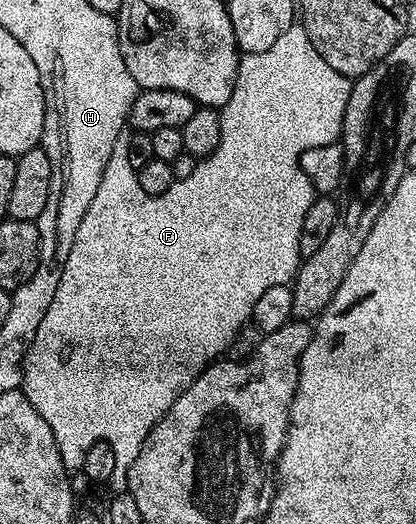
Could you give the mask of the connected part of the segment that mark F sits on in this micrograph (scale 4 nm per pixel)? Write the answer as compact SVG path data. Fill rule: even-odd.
M293 25L288 31L281 33L274 45L265 49L265 53L253 53L240 58L239 71L235 75L235 91L221 109L221 145L213 149L208 159L196 162L190 177L175 180L165 193L147 195L139 184L138 171L133 169L133 165L129 165L129 138L121 137L117 140L109 157L109 165L105 165L101 185L97 185L93 202L77 228L77 237L73 237L69 261L65 261L65 269L61 269L61 281L57 281L57 294L49 304L41 325L37 325L37 333L27 350L27 360L23 362L23 395L29 397L29 405L33 405L37 413L41 413L45 425L49 425L49 429L53 431L61 461L68 469L82 468L89 449L96 443L110 445L116 468L131 467L147 434L158 425L173 401L177 401L183 390L206 367L216 362L236 336L248 326L253 305L257 305L258 299L268 289L273 289L273 285L288 285L294 280L301 262L301 221L305 221L305 213L309 213L309 205L313 205L317 197L309 177L305 177L305 173L299 168L299 158L305 153L305 149L329 145L342 136L345 105L349 105L351 84L352 80L337 73L337 69L332 69L325 57L321 57L321 53L313 49L313 41L309 41L303 26Z

